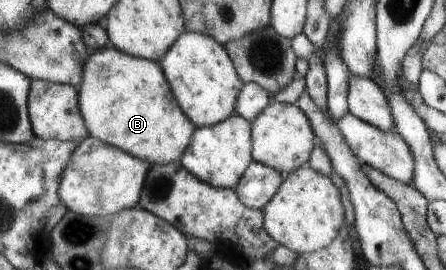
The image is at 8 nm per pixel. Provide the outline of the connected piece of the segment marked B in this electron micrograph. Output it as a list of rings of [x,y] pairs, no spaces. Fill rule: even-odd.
[[[111,43],[99,50],[91,50],[87,64],[83,64],[83,80],[79,84],[79,108],[89,135],[145,160],[150,166],[180,162],[185,148],[191,144],[195,123],[181,110],[170,84],[158,62],[131,56],[117,50]]]

